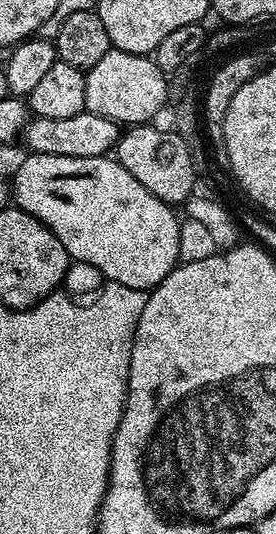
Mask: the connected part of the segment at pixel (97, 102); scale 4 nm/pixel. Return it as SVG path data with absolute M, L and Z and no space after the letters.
M111 49L94 67L84 74L86 79L87 112L102 115L121 127L143 125L151 122L152 117L168 100L168 77L157 67L151 56L143 53L131 53L121 49Z

